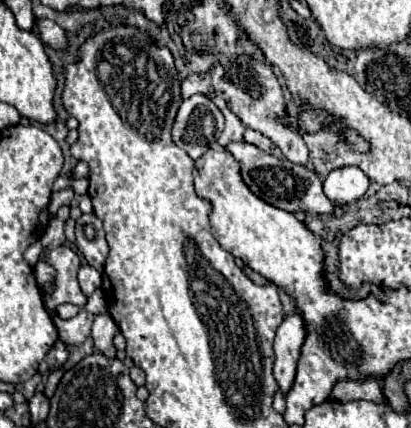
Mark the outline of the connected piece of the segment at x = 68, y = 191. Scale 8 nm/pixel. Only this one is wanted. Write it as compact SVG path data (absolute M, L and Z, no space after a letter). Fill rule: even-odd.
M66 187L66 189L58 191L58 193L54 193L52 199L50 199L50 207L48 207L50 215L54 215L58 211L58 207L64 205L64 203L68 203L72 197L74 197L74 189L72 187Z

